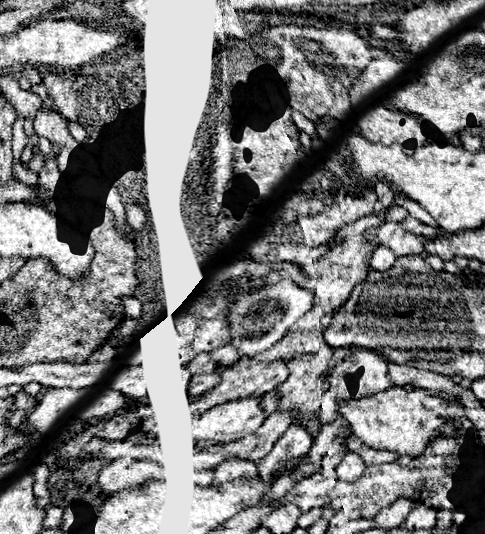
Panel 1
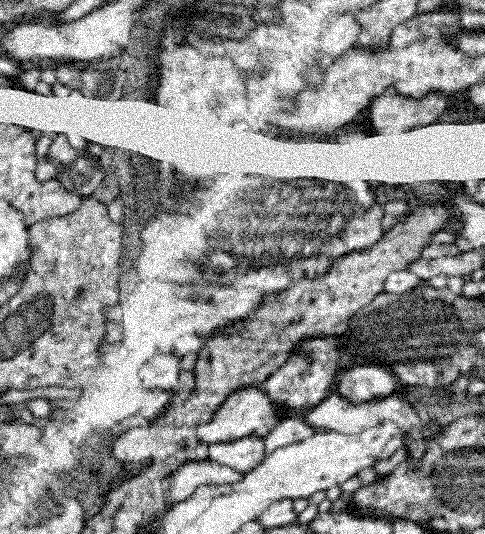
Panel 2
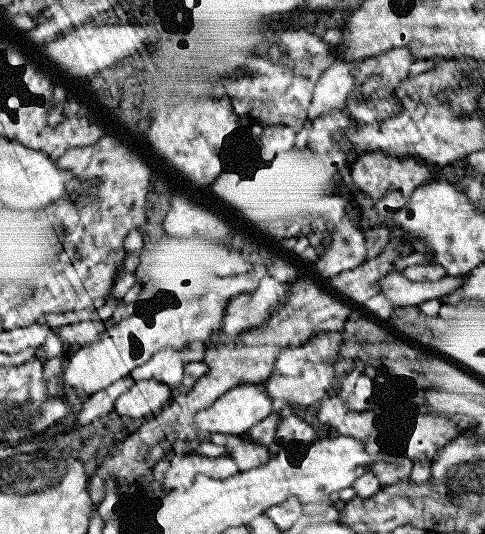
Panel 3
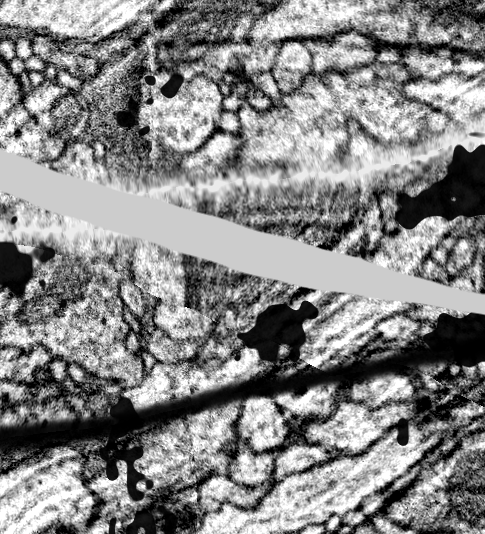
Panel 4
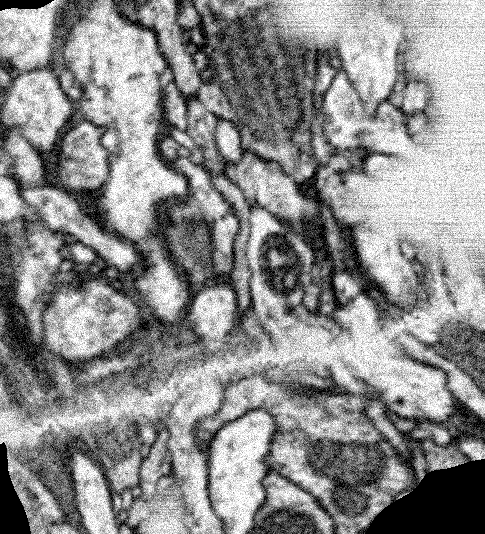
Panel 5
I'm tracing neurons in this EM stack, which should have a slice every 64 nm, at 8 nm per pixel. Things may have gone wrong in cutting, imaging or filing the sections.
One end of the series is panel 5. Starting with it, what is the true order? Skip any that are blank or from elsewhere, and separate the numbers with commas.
5, 1, 3, 2, 4

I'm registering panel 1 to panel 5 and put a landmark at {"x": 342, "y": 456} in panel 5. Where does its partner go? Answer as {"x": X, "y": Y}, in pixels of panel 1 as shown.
{"x": 20, "y": 329}

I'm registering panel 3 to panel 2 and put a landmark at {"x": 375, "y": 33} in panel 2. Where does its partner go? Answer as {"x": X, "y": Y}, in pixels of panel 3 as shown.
{"x": 360, "y": 94}

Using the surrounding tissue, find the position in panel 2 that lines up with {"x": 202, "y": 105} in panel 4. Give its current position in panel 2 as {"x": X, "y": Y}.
{"x": 221, "y": 88}

